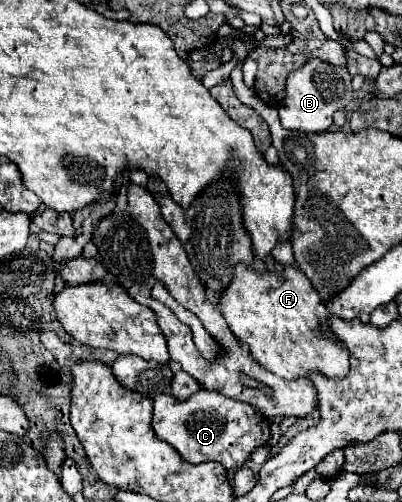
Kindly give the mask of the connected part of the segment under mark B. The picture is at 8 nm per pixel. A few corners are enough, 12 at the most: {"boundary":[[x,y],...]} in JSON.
{"boundary":[[309,58],[287,76],[287,130],[325,132],[353,100],[351,74]]}

